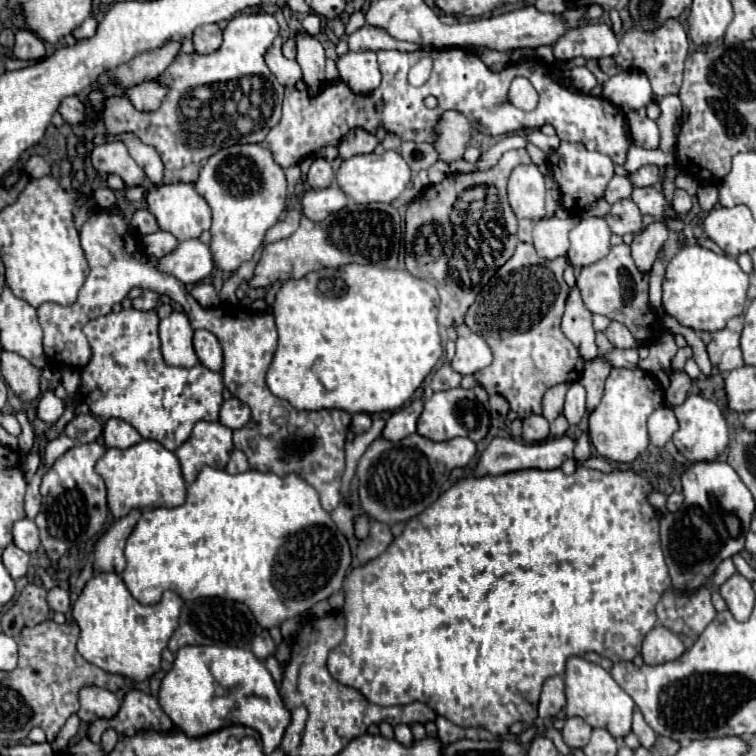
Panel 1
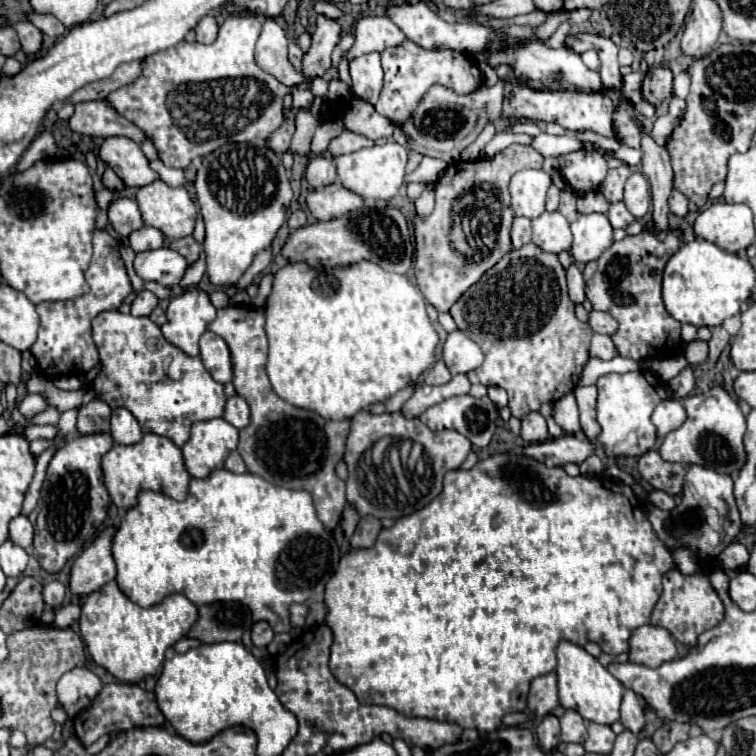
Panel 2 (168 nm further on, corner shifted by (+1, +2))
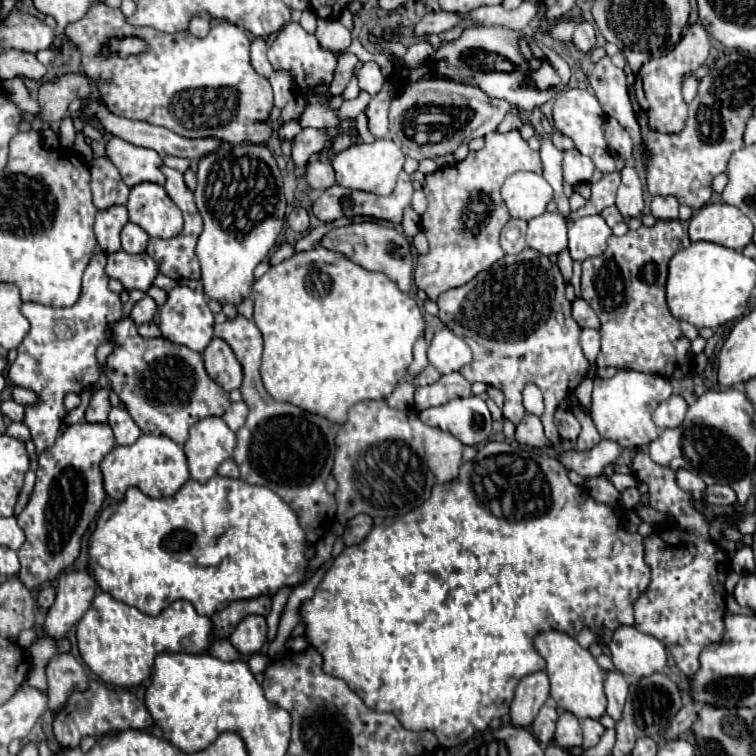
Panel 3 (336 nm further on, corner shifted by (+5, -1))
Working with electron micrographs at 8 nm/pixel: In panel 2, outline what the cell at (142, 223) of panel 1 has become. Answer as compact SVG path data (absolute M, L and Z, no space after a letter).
M118 197L108 205L108 223L122 237L128 237L134 229L140 229L144 225L136 201L126 197Z

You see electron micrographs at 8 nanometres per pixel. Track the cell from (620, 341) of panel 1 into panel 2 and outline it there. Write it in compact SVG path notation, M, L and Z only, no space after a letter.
M594 309L588 313L588 325L592 327L594 333L606 333L606 335L612 335L614 329L618 327L618 323L614 321L614 317L610 317L610 313Z

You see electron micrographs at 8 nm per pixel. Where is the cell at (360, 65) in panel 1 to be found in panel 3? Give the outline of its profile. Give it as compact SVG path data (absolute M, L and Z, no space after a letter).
M364 62L362 68L356 72L356 78L358 78L360 90L368 92L370 96L376 96L382 90L382 84L386 80L376 62Z

